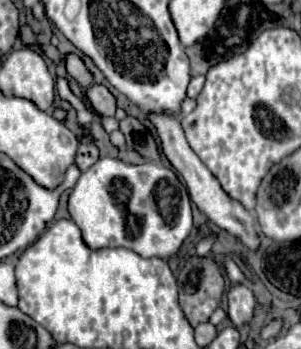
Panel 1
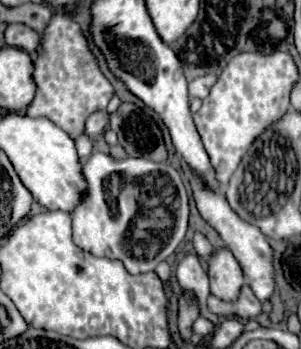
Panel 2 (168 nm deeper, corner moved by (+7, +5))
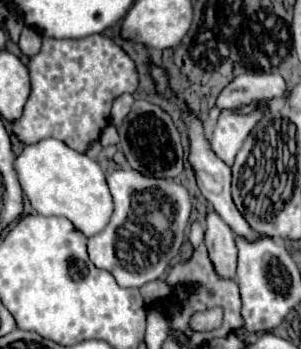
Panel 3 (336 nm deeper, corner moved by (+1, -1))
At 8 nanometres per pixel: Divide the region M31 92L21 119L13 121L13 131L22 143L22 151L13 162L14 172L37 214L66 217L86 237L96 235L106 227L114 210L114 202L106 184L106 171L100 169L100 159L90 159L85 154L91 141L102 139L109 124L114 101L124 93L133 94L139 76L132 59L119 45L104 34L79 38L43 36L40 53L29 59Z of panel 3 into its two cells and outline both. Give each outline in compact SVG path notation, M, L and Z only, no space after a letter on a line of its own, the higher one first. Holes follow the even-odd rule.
M104 34L79 38L44 35L40 53L29 60L30 96L21 119L13 121L14 134L21 143L55 137L85 153L91 141L102 139L117 97L135 93L139 84L132 59Z
M48 137L47 139L39 140L37 143L22 143L22 151L15 156L13 168L25 197L29 199L37 214L66 217L86 237L91 237L102 231L103 227L106 227L114 210L114 202L106 184L106 171L105 169L103 171L100 169L99 163L102 165L100 159L90 159L85 153L68 147L61 139Z

